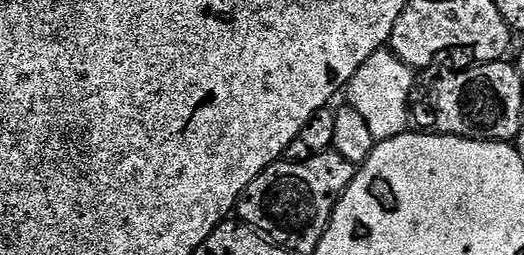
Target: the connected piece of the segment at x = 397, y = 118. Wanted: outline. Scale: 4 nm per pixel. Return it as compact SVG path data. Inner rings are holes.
M388 47L370 55L370 59L366 59L366 63L362 63L358 71L354 71L350 83L346 86L346 101L354 107L354 111L358 111L358 115L362 115L362 119L366 119L370 126L370 135L374 135L377 143L409 132L408 100L417 80L417 74L413 69L402 63L402 59L398 59Z

